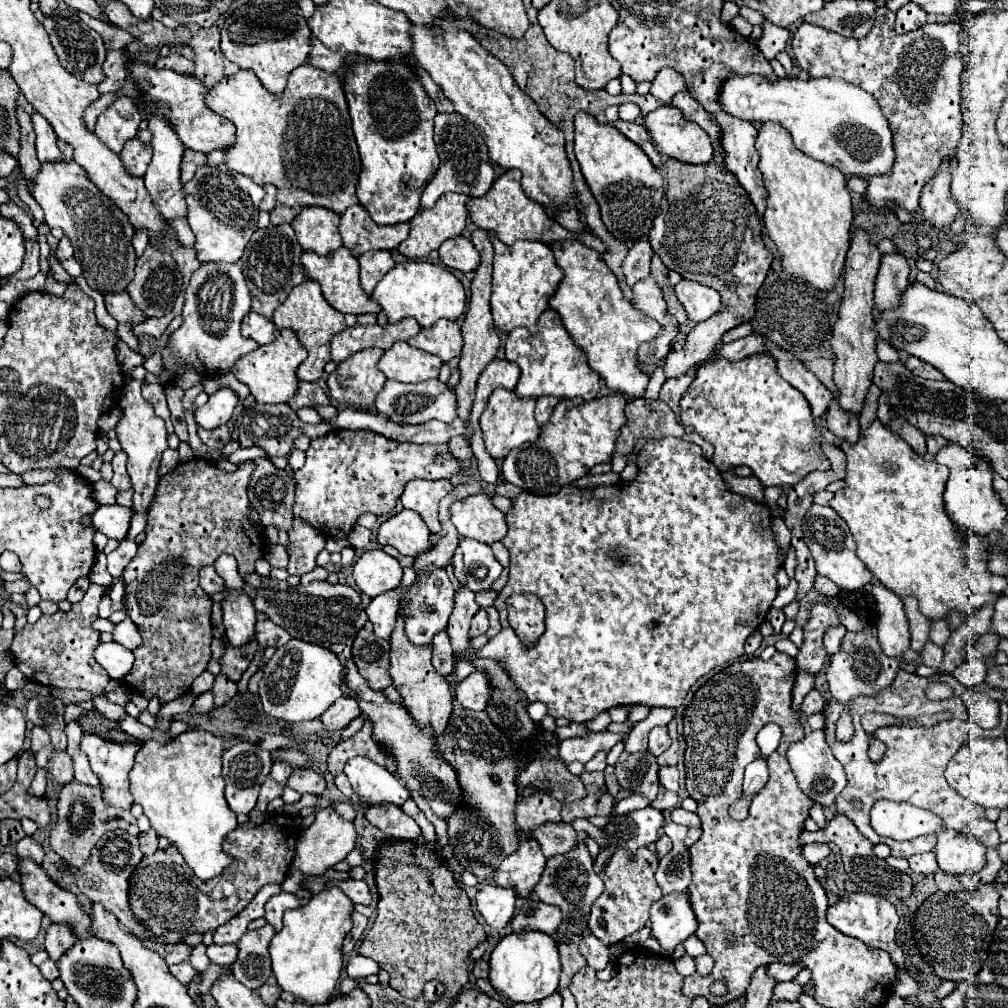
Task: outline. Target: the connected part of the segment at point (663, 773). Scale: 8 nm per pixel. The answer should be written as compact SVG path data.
M662 766L659 768L661 785L669 791L679 791L679 771L676 766Z

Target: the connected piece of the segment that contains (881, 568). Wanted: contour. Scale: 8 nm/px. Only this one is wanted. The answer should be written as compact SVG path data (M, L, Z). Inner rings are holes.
M875 419L859 437L855 445L849 441L841 441L839 445L847 455L847 475L845 475L845 489L839 489L831 499L831 507L845 519L849 525L855 543L857 555L867 565L867 569L893 593L899 597L913 595L919 599L919 609L929 619L945 619L951 609L961 609L965 617L973 615L981 605L995 601L1005 585L1007 579L1001 575L993 575L987 571L987 561L979 559L981 551L987 547L979 537L975 537L975 559L967 557L967 541L961 537L951 519L943 509L943 491L945 481L949 477L949 469L935 461L925 461L919 453L915 453L907 441L895 437L889 425L883 425Z

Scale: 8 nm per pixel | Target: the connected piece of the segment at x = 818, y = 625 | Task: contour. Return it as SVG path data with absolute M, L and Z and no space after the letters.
M839 595L831 599L823 599L813 609L809 611L809 619L803 627L803 645L797 655L797 669L807 671L811 675L819 675L819 671L825 667L825 661L829 659L825 645L823 645L823 635L827 629L841 625L837 607L841 605Z

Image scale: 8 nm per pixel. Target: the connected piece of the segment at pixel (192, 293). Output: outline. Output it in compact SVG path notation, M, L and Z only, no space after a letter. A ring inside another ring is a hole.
M203 263L203 267L199 267L191 277L185 291L183 325L171 333L171 341L161 351L163 369L159 375L147 373L145 383L159 383L161 387L167 387L187 369L195 369L201 375L229 371L237 359L259 347L255 341L241 335L241 321L249 311L251 295L241 267L235 263Z

